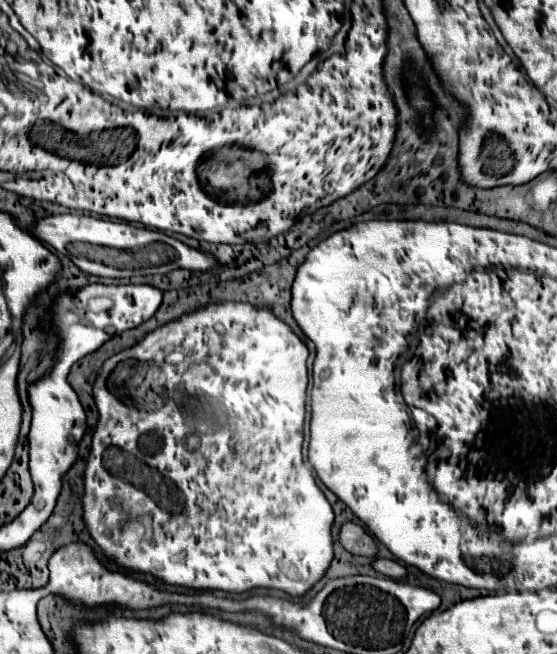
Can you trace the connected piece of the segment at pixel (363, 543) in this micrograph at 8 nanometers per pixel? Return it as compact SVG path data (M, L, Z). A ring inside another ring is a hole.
M356 522L342 524L340 534L338 534L338 542L352 554L366 556L366 558L374 558L376 556L374 538L368 532L364 532L364 528L358 526Z

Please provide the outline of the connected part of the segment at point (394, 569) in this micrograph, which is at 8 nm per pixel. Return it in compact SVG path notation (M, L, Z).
M376 558L376 560L372 562L372 568L374 568L376 572L388 576L388 578L394 578L394 580L400 580L400 578L406 576L406 568L404 568L402 564L398 564L398 562L394 562L394 560Z

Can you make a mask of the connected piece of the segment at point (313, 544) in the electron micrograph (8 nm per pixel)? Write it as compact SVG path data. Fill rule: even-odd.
M242 302L212 304L192 314L184 314L182 318L150 332L140 344L108 358L102 366L100 376L94 382L94 400L100 410L100 418L92 440L94 450L90 452L84 472L84 520L92 538L98 540L102 552L126 570L146 572L160 582L168 582L188 590L222 590L238 594L250 588L272 588L284 590L290 596L302 596L306 590L310 590L324 576L334 558L330 534L334 512L322 490L316 486L314 476L304 468L302 462L302 426L308 384L306 360L306 344L282 320L278 320L268 308L258 308ZM162 466L174 466L174 470L182 468L184 478L176 480L176 476L164 474Z

